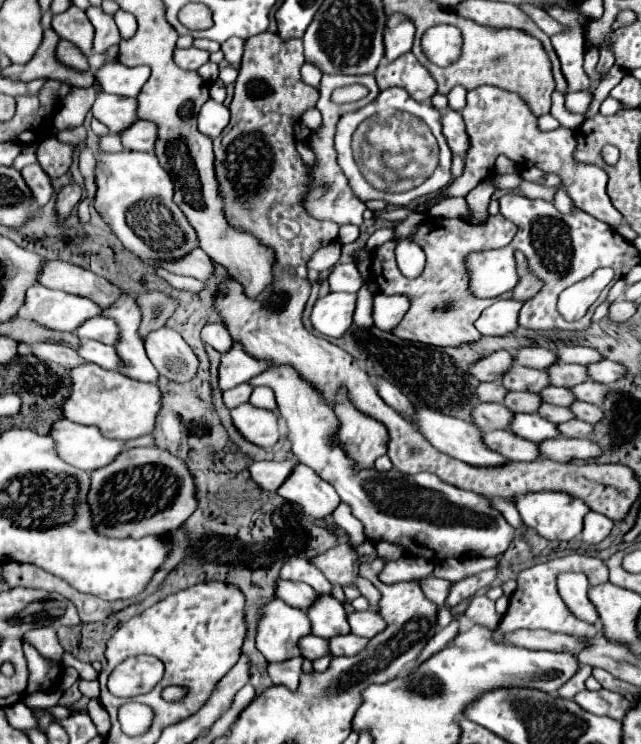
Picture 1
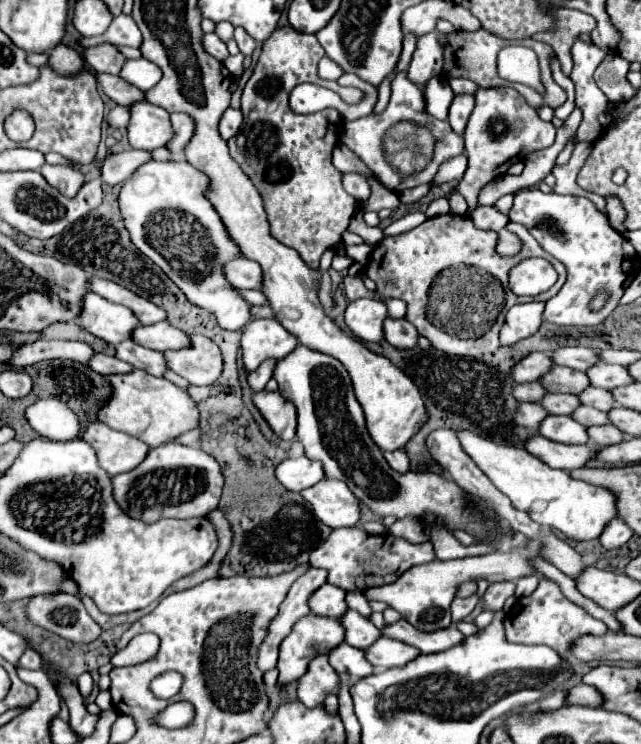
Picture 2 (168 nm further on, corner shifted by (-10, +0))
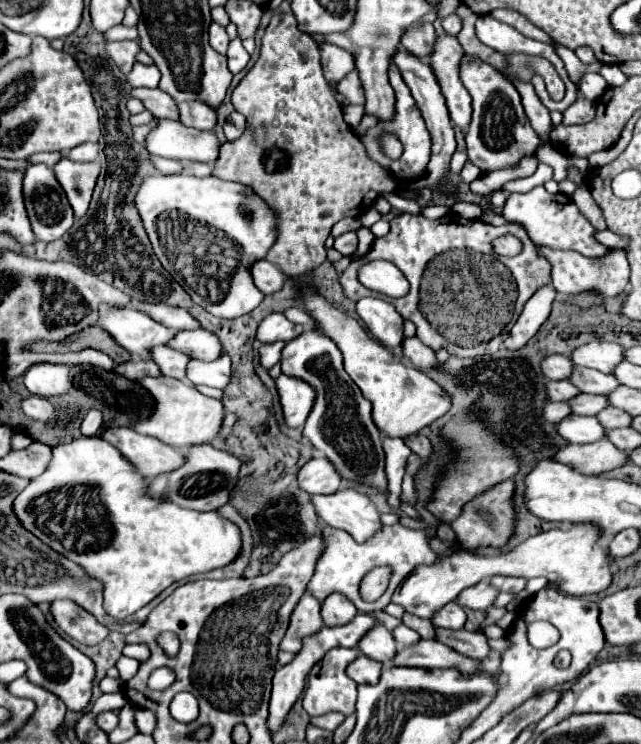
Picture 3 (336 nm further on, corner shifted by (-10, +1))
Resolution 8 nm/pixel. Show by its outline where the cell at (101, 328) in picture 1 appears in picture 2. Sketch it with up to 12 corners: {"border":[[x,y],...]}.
{"border":[[167,322],[135,328],[133,342],[151,350],[189,346],[183,330]]}

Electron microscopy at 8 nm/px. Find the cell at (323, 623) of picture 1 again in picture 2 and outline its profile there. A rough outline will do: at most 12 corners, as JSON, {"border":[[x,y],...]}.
{"border":[[355,610],[339,618],[345,642],[367,648],[381,636],[367,618]]}

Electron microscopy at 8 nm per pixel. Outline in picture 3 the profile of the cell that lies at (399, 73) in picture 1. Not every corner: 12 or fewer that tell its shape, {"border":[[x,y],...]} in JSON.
{"border":[[433,23],[403,31],[401,45],[427,59],[435,43]]}

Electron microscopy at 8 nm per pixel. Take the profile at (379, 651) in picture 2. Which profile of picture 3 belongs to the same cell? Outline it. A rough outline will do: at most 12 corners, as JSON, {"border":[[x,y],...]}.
{"border":[[439,641],[403,647],[393,665],[455,667],[479,673],[479,661],[467,659]]}

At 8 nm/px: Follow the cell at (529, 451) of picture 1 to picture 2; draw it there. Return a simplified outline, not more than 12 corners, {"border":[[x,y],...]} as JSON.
{"border":[[531,436],[525,450],[551,468],[585,466],[595,446],[567,446]]}

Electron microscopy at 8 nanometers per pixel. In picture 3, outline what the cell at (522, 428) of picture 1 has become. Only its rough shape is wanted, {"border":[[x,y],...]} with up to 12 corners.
{"border":[[569,415],[557,431],[569,443],[595,443],[607,435],[595,417]]}

